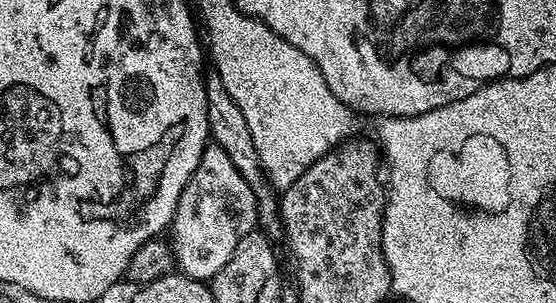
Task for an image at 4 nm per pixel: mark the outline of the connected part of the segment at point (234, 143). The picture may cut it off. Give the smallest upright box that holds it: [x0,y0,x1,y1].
[206,72,280,232]

